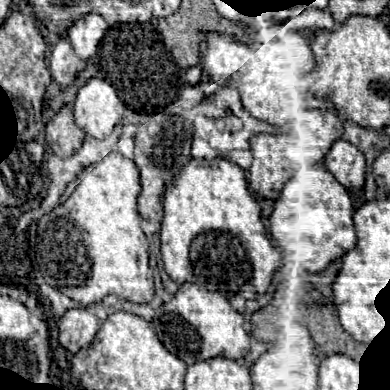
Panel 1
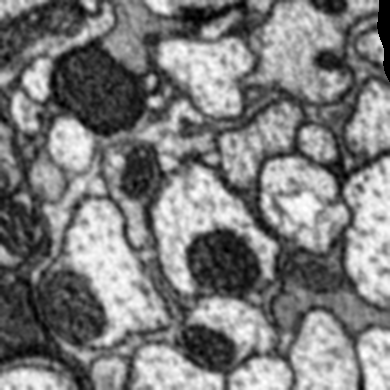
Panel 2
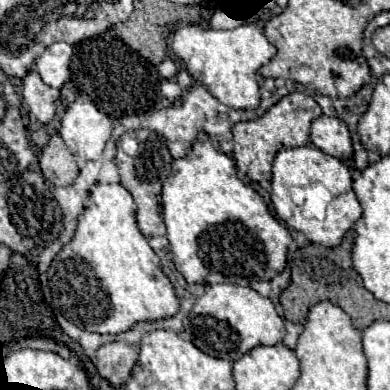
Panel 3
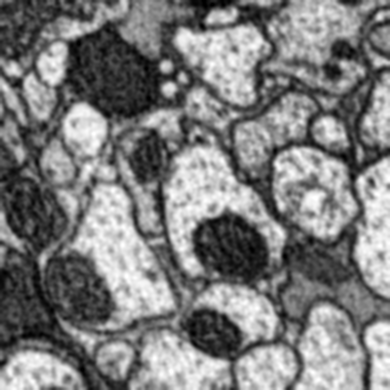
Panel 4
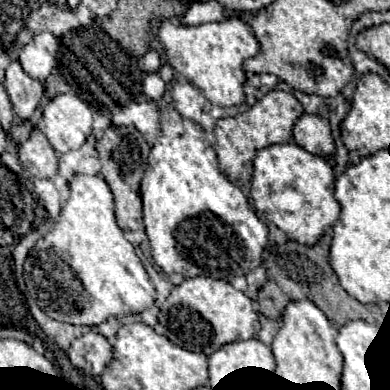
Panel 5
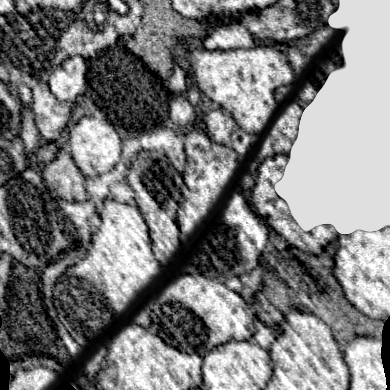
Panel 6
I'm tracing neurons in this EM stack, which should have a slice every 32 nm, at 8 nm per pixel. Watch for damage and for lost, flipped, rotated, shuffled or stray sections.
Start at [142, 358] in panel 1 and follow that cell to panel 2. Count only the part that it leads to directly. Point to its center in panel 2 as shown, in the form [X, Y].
[164, 389]

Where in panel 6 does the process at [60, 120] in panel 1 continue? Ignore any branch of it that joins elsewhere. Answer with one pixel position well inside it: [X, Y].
[63, 178]

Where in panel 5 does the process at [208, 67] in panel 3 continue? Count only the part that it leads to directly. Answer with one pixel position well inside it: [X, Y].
[212, 56]

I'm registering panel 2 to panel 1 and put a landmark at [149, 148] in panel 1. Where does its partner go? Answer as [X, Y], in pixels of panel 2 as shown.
[119, 179]

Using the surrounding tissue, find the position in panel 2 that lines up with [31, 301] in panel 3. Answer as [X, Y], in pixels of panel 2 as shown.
[25, 318]

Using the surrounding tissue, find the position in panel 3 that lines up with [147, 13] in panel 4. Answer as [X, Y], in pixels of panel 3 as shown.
[151, 16]

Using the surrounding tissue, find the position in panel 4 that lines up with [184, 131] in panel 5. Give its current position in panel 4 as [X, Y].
[203, 135]

